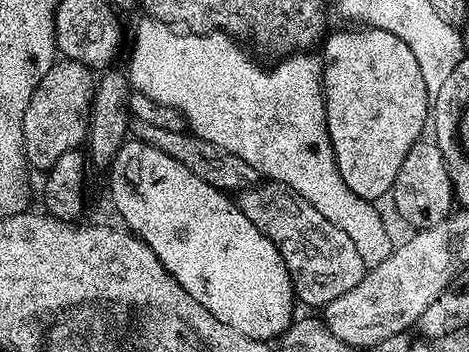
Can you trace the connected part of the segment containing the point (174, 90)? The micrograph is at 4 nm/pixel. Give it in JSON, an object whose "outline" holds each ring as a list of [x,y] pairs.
{"outline":[[[213,30],[205,34],[191,32],[183,42],[183,54],[129,54],[129,82],[138,93],[149,96],[166,106],[177,108],[185,116],[190,133],[218,144],[225,152],[241,156],[253,164],[264,179],[288,186],[300,194],[329,224],[347,226],[351,234],[379,234],[384,215],[374,210],[366,198],[349,192],[335,163],[333,148],[327,131],[327,113],[323,103],[323,62],[315,52],[300,52],[284,57],[280,66],[266,70],[258,66],[230,34]]]}

